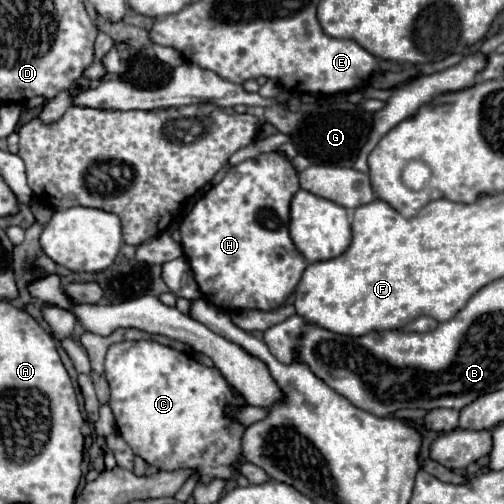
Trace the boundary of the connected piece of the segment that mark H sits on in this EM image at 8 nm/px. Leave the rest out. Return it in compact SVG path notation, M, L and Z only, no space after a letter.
M270 152L230 168L230 172L192 206L180 226L182 250L208 302L224 310L276 310L294 292L306 268L304 256L296 250L288 234L290 200L296 190L300 190L296 168L282 154Z

